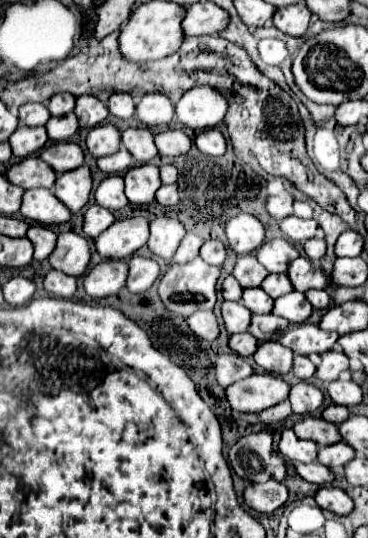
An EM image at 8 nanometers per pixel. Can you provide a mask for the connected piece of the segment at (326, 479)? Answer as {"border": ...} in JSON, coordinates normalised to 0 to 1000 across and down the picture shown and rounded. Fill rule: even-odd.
{"border":[[[804,861],[799,875],[821,890],[832,890],[842,898],[859,898],[859,901],[897,901],[908,894],[902,875],[886,872],[886,864],[870,864],[870,861]]]}

